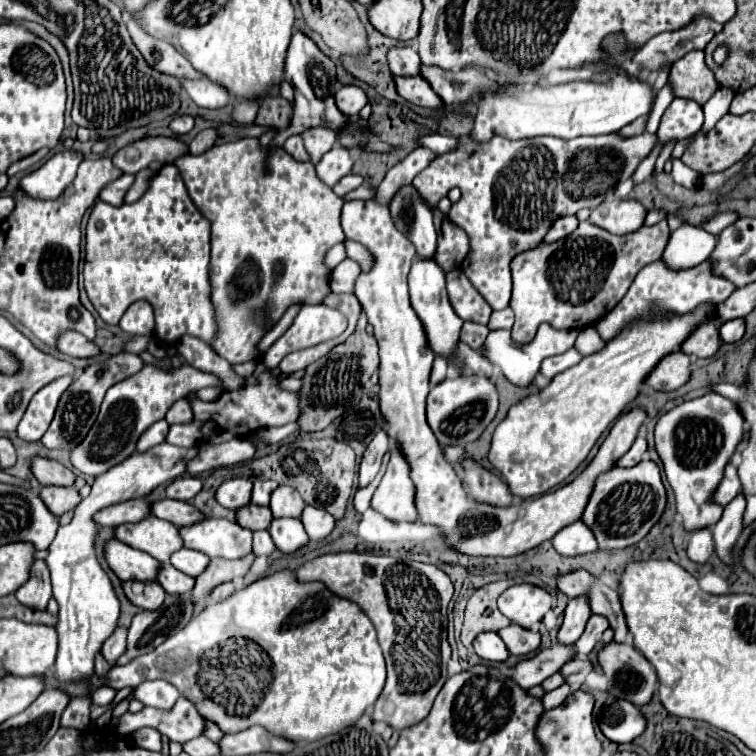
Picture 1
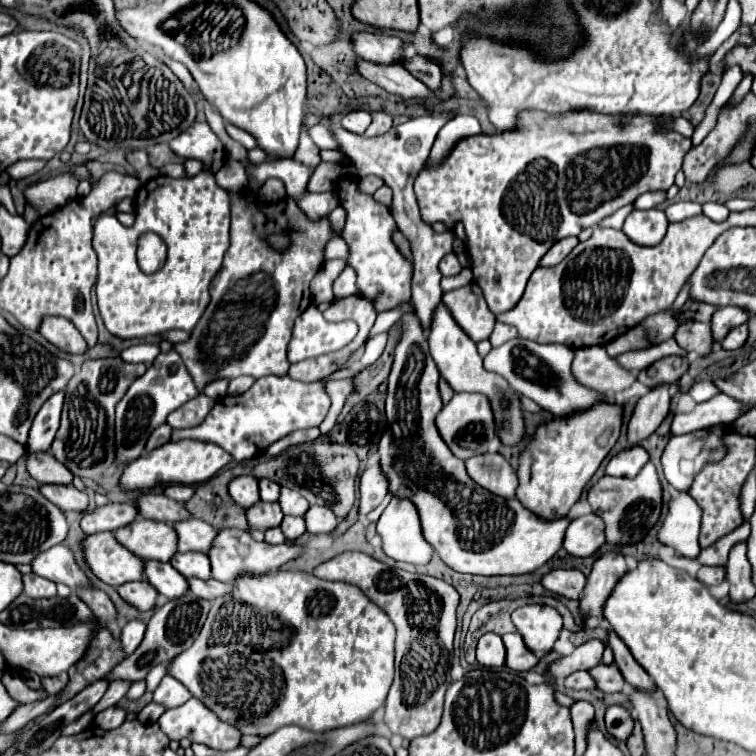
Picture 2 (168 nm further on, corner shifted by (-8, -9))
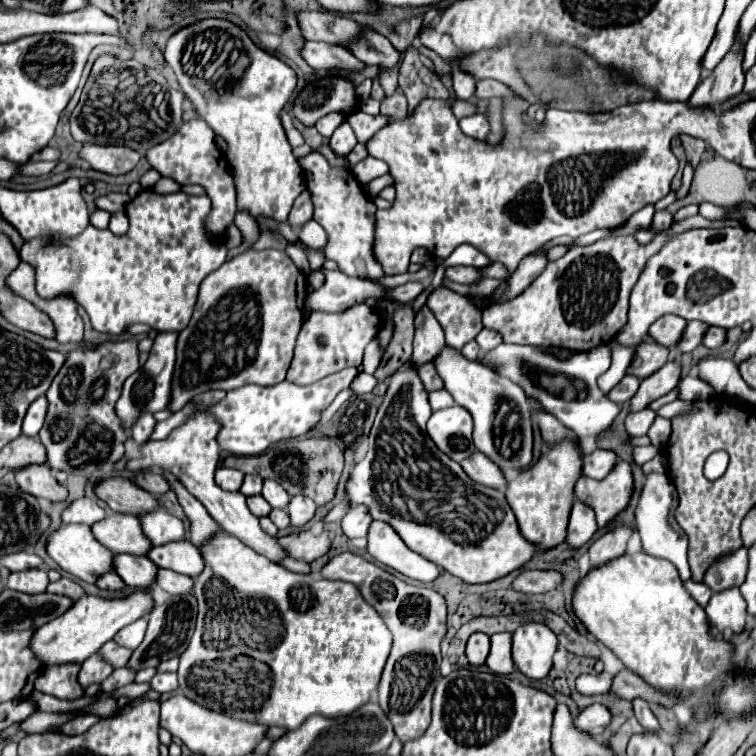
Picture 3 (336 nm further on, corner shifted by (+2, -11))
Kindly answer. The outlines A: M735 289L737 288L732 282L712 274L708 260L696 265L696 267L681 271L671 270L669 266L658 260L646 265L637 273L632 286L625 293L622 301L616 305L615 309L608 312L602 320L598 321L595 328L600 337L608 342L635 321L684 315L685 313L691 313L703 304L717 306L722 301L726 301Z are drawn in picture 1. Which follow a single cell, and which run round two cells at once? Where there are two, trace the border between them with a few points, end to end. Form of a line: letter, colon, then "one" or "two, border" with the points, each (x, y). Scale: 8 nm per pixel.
A: one

